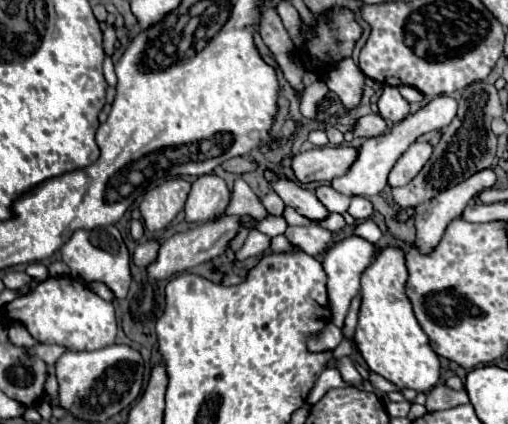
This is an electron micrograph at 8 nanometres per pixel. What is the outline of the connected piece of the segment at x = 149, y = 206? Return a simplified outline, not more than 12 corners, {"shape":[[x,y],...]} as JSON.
{"shape":[[179,177],[147,191],[139,207],[149,231],[183,209],[191,183]]}

